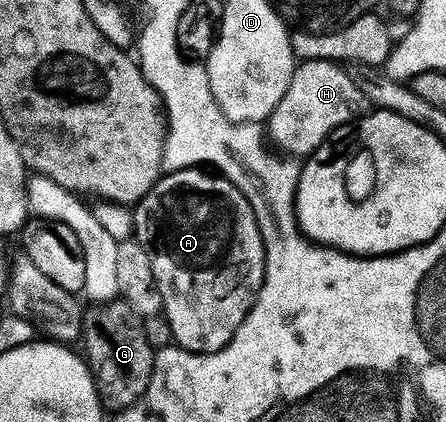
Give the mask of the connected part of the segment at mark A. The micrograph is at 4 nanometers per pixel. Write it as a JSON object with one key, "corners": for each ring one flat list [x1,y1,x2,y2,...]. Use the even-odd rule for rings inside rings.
{"corners":[[189,167,188,169,172,170,162,174,156,181,156,185,152,185,152,189,148,189,146,196,136,204,132,214,132,235,140,245,144,245,144,253,148,253,148,261,152,261,152,277,156,277,156,285,160,289,162,314,165,315,168,325,172,329,173,342,186,351,197,351,199,353,219,351,224,345,228,345,228,341,232,341,236,329,244,321,244,317,250,312,250,306,254,304,254,299,258,296,258,290,264,277,264,265,266,264,266,240,261,237,256,213,253,212,252,205,249,204,247,197,244,197,244,193,240,193,240,189,236,189,236,185,232,185,232,181,228,181,225,175,211,173,206,169]]}

